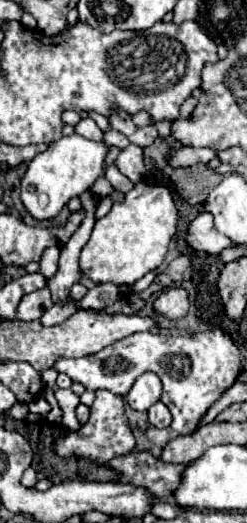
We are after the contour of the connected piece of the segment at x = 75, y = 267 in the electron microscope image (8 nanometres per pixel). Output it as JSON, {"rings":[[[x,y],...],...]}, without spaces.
{"rings":[[[85,191],[81,197],[83,203],[83,223],[79,225],[79,229],[73,233],[73,237],[67,241],[67,245],[61,247],[61,257],[59,257],[59,269],[57,273],[47,281],[47,287],[51,289],[51,295],[55,299],[55,303],[67,301],[69,299],[69,289],[81,279],[81,269],[79,269],[79,253],[83,249],[83,245],[87,243],[91,229],[95,225],[95,195],[91,191]]]}

